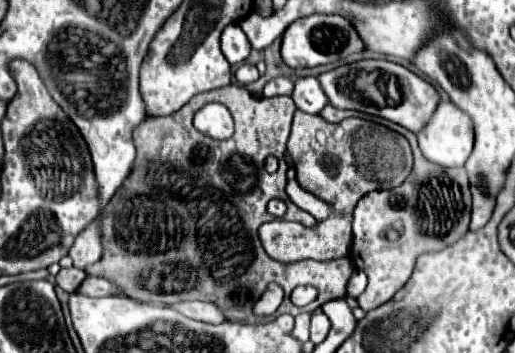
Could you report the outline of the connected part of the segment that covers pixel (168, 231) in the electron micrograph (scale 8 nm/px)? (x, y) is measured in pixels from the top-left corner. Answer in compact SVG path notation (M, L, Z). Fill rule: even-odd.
M231 83L195 95L173 115L147 117L133 131L137 147L135 167L101 217L103 257L85 269L87 275L105 277L127 291L127 297L143 303L171 305L187 299L209 301L225 313L225 319L241 323L265 323L281 313L311 313L323 303L343 297L355 269L351 259L343 257L343 263L317 263L307 259L285 265L273 261L257 237L259 225L271 221L267 203L273 197L287 203L285 221L303 225L317 223L315 217L289 201L285 193L285 159L279 159L275 173L265 171L267 155L285 153L295 109L291 97L253 97L245 87ZM209 101L223 103L233 113L235 133L231 139L217 141L193 127L195 111ZM269 283L283 287L285 299L273 315L259 317L253 313L253 305ZM297 285L317 287L317 301L295 307L289 295Z

